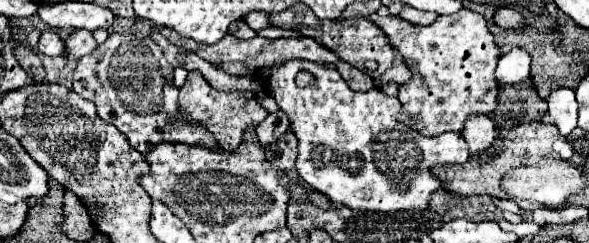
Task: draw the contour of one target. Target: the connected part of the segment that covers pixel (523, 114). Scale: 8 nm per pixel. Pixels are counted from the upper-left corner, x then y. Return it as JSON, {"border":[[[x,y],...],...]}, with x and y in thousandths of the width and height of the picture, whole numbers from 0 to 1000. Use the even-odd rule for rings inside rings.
{"border":[[[900,317],[893,333],[873,342],[873,350],[849,350],[849,391],[846,391],[846,440],[835,465],[835,481],[849,473],[876,473],[883,481],[879,498],[917,498],[920,473],[927,465],[927,416],[913,399],[913,374],[907,366],[907,342]]]}

